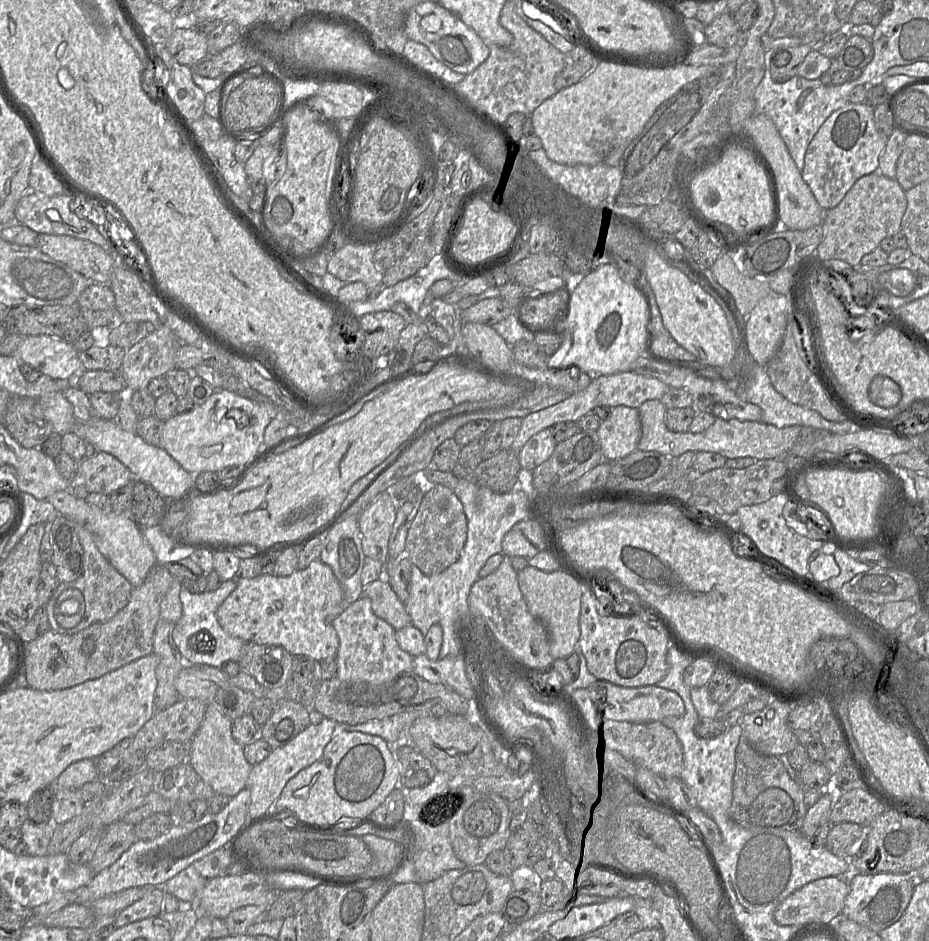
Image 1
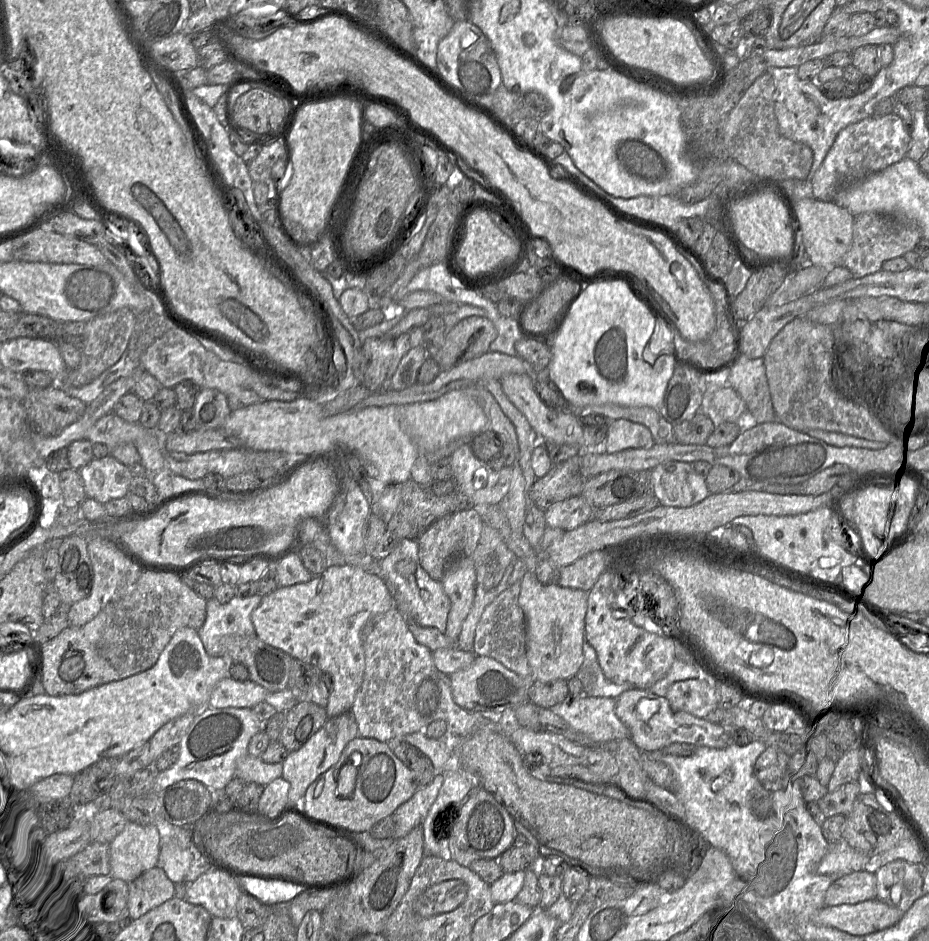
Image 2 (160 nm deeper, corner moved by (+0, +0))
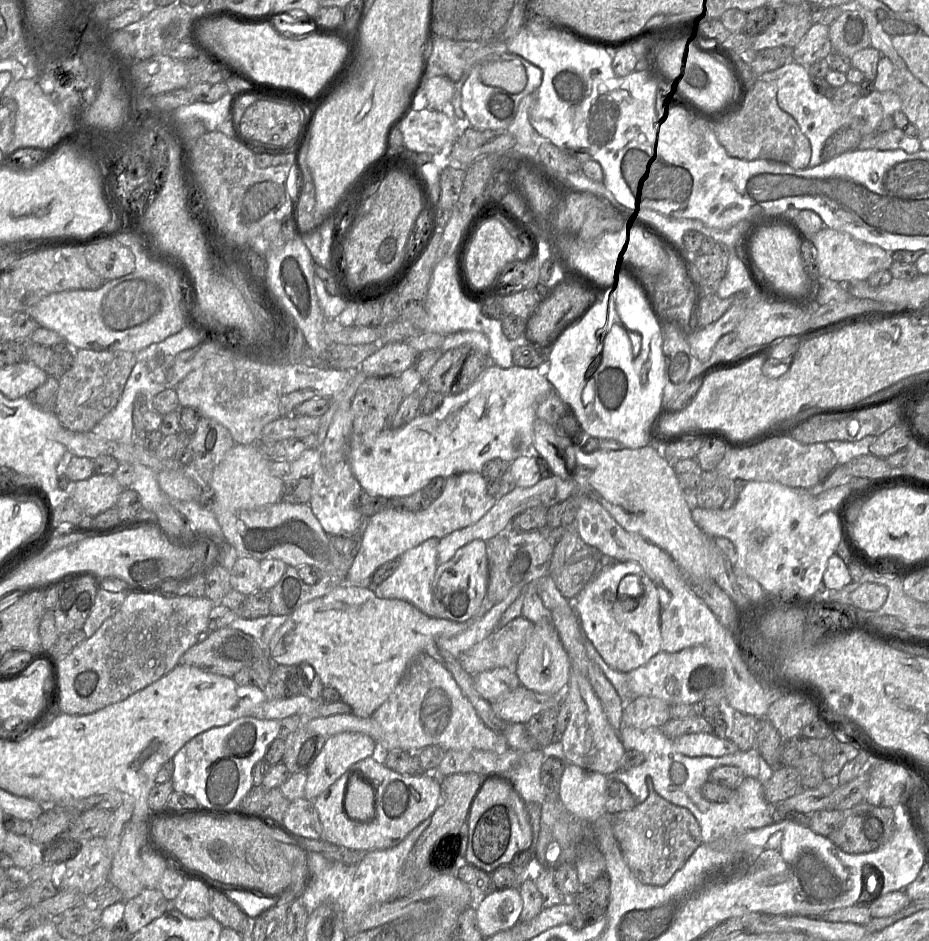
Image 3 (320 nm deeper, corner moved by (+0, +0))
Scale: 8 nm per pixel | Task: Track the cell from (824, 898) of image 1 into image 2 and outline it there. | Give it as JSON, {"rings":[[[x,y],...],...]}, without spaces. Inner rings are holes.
{"rings":[[[853,872],[835,880],[827,890],[824,905],[856,904],[876,899],[876,873]]]}

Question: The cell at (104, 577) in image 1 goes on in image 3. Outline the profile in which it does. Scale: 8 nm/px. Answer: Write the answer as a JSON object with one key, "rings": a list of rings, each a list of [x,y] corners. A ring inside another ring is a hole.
{"rings":[[[107,585],[99,586],[94,607],[83,625],[86,637],[91,637],[104,621],[121,608],[127,595],[121,591],[110,590]]]}

